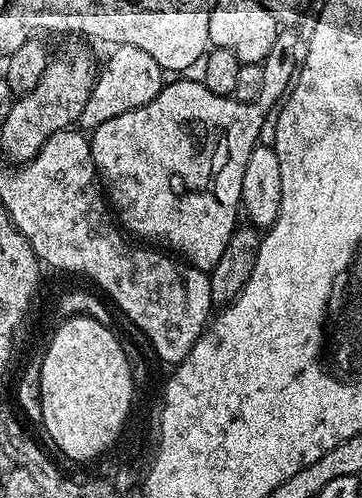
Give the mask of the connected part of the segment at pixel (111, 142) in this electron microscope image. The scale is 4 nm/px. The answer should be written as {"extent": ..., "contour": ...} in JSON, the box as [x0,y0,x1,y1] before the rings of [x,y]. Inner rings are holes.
{"extent":[89,28,300,272],"contour":[[[294,28],[279,29],[276,41],[272,44],[268,56],[260,63],[264,72],[264,88],[260,92],[257,102],[241,102],[232,96],[216,95],[208,90],[204,82],[190,82],[187,80],[181,80],[181,82],[167,81],[159,94],[152,100],[148,100],[148,104],[144,104],[140,108],[132,108],[132,112],[124,112],[124,116],[112,116],[112,120],[104,120],[104,124],[100,124],[92,131],[89,135],[89,141],[97,177],[108,195],[109,205],[116,211],[117,221],[130,234],[132,232],[136,237],[143,238],[143,243],[153,244],[158,248],[165,248],[167,251],[181,256],[191,266],[205,272],[209,272],[216,264],[216,260],[220,260],[220,255],[224,253],[224,248],[228,248],[228,236],[232,236],[235,226],[239,225],[240,222],[240,207],[242,204],[240,184],[244,180],[244,164],[248,164],[248,156],[252,156],[255,146],[259,145],[260,128],[264,118],[270,110],[275,109],[279,99],[289,91],[292,79],[295,77],[300,65],[300,38],[298,42],[297,32],[290,29]]]}

